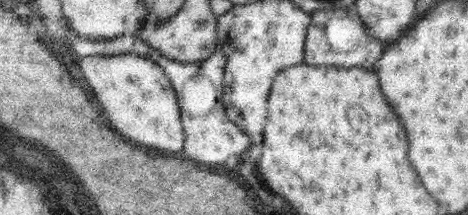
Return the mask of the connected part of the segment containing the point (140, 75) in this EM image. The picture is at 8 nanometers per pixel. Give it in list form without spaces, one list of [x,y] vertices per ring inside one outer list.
[[[138,53],[96,55],[82,58],[80,68],[98,96],[106,116],[114,128],[138,144],[154,146],[168,152],[180,152],[186,134],[181,122],[178,100],[170,79],[163,68],[148,57]]]

